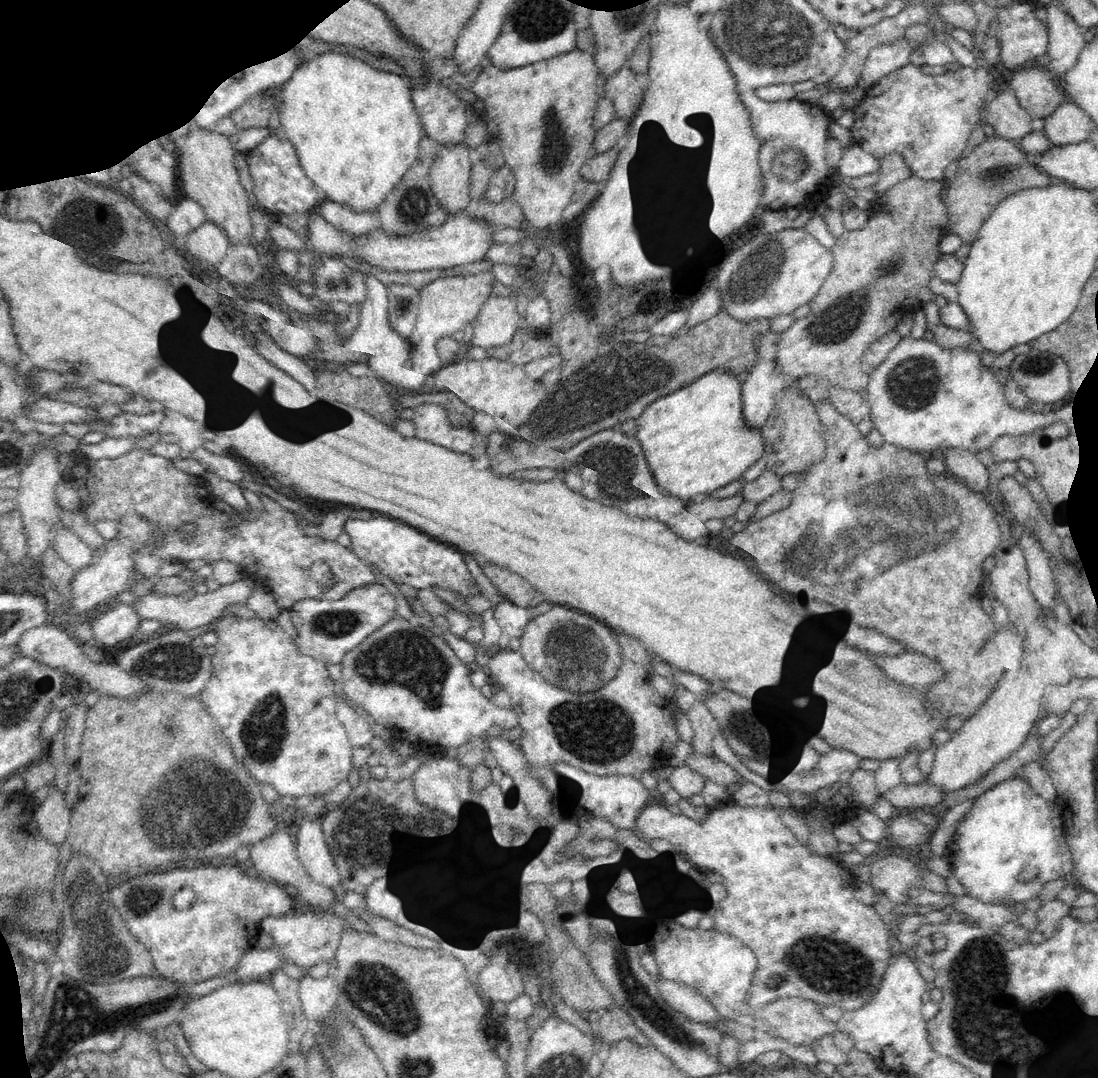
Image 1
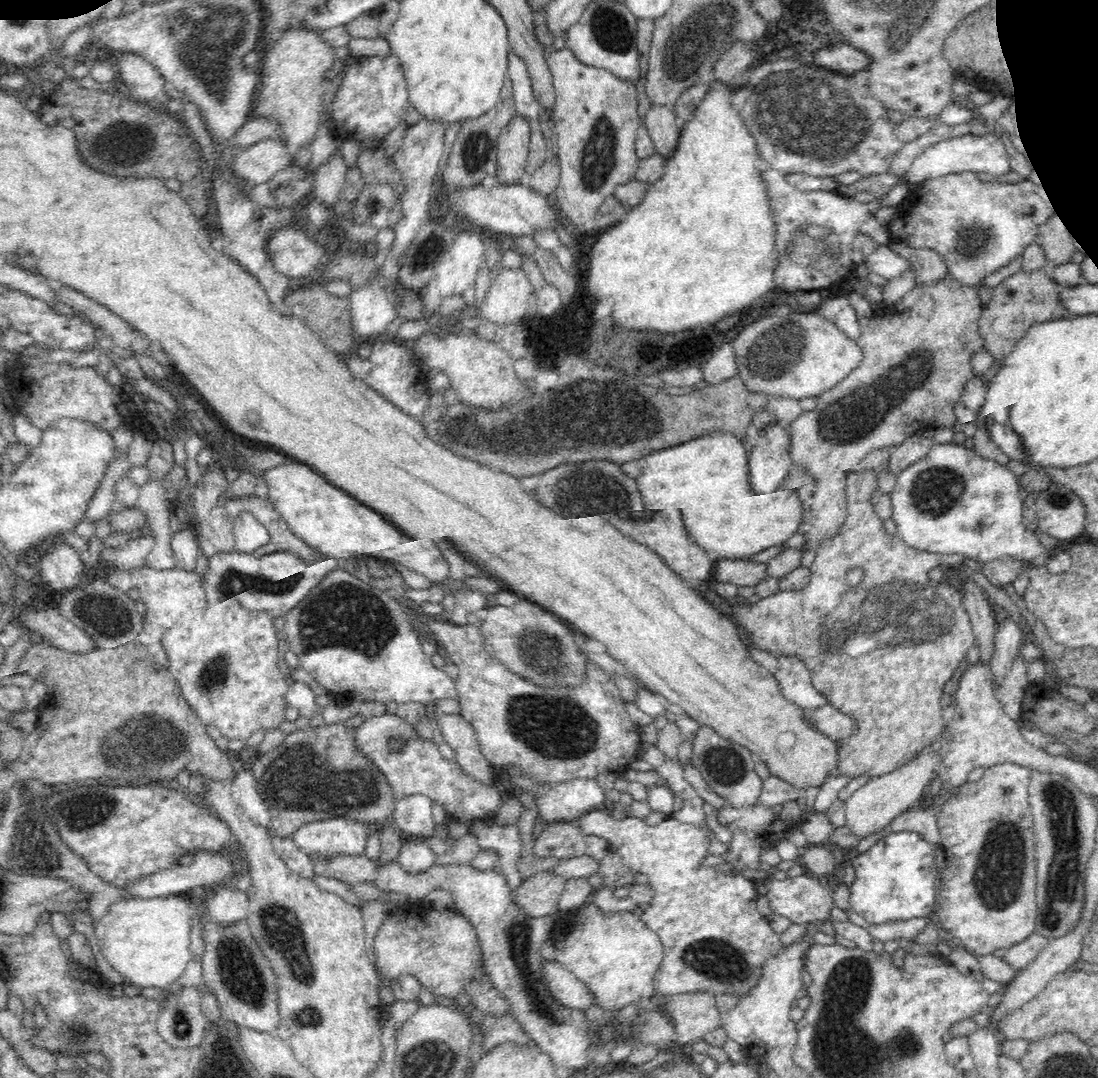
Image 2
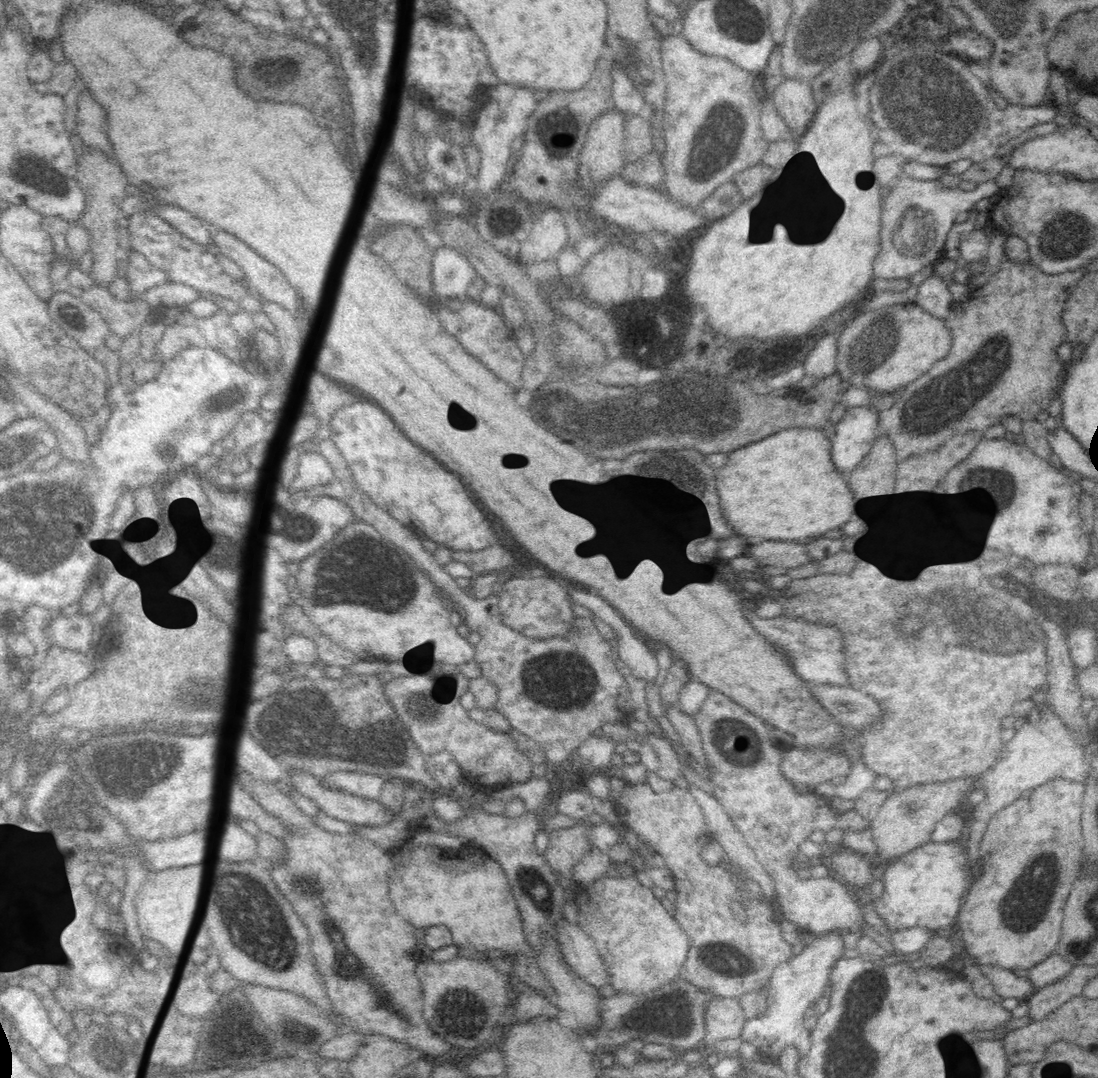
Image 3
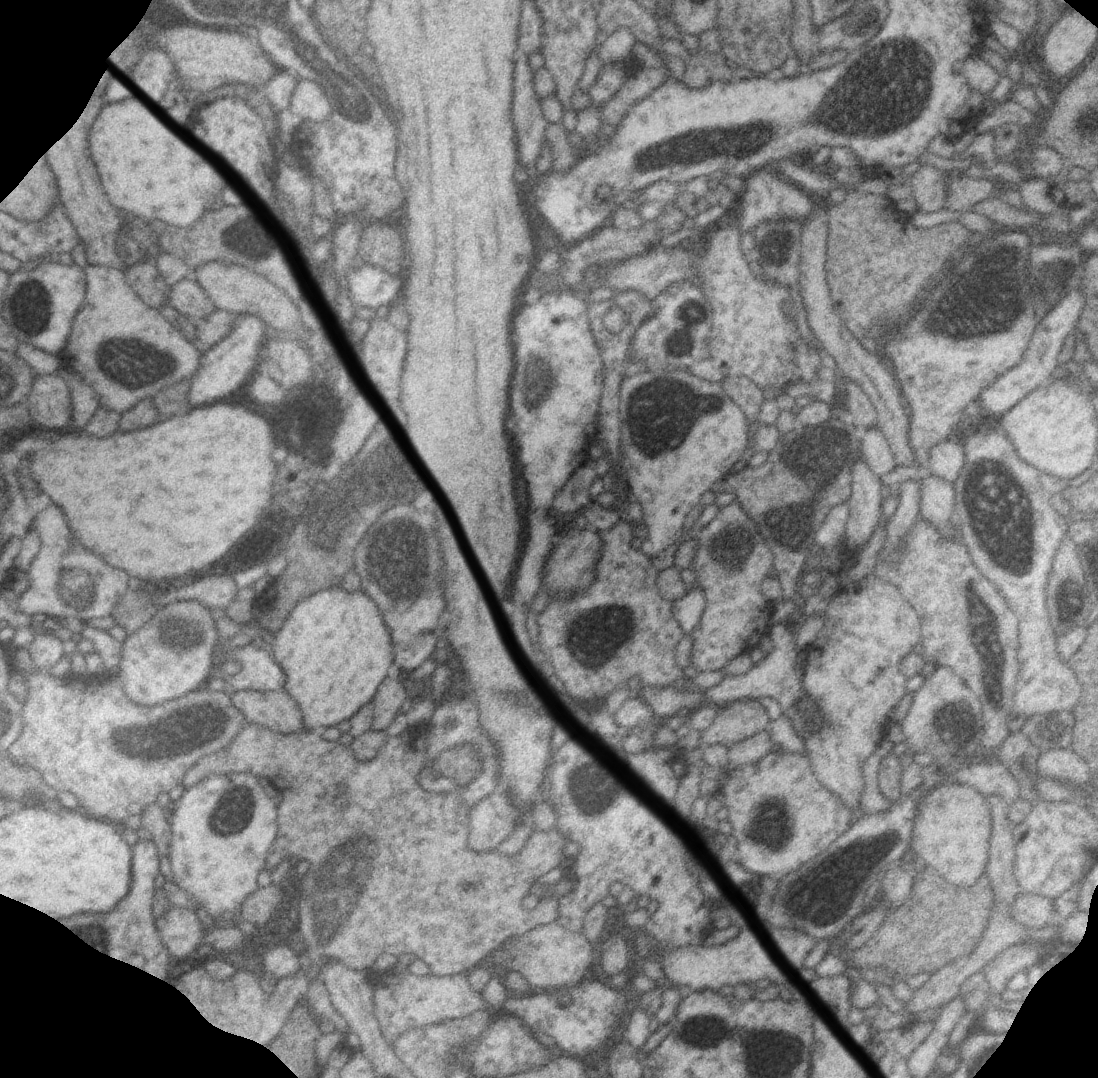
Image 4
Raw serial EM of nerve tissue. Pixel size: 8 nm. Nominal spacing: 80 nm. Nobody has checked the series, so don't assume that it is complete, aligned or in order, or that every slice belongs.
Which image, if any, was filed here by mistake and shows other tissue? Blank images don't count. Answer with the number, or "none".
none

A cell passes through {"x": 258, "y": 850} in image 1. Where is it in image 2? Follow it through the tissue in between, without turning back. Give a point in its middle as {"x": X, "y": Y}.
{"x": 327, "y": 993}

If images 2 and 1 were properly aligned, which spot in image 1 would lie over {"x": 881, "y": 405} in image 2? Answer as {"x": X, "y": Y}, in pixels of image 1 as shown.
{"x": 867, "y": 298}

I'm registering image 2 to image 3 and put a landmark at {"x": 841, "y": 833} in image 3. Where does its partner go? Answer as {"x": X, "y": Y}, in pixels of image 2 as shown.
{"x": 815, "y": 833}

